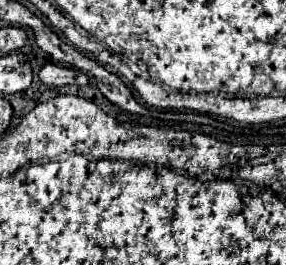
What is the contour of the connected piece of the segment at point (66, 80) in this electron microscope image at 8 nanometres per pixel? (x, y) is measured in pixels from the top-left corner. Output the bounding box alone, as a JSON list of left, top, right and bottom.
[39,62,77,86]

